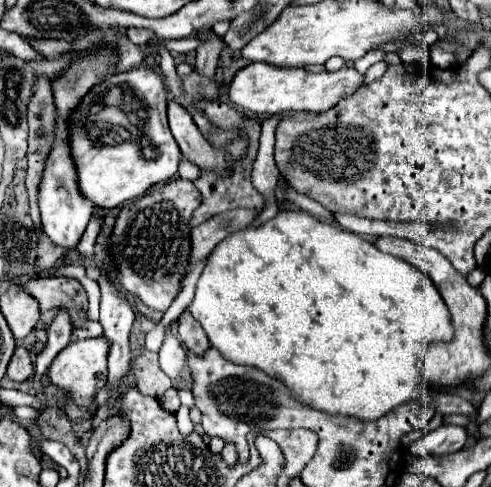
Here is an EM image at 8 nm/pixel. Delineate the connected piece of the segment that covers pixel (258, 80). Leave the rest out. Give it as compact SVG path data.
M249 64L241 68L231 84L229 84L229 100L253 114L277 114L285 110L305 110L305 112L325 112L333 108L341 96L353 94L359 84L363 82L363 76L355 68L341 68L337 72L311 72L305 68L273 68L271 64Z

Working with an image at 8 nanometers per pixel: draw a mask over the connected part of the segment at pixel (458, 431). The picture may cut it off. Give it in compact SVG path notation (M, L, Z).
M441 424L439 428L427 432L421 440L409 446L409 452L415 456L433 456L433 454L451 454L465 446L467 428L455 424Z

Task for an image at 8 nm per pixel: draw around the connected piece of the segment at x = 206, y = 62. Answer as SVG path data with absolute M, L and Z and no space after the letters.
M205 38L201 42L201 46L197 48L197 64L195 64L195 72L203 74L207 78L215 78L215 68L217 68L217 58L219 52L223 50L223 40L221 38Z

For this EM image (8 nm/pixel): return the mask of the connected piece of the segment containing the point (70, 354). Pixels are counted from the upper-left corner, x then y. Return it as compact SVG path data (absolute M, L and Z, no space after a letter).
M107 336L87 338L87 340L73 340L53 360L53 364L49 368L49 380L53 384L57 384L59 388L63 388L63 392L67 392L75 400L75 404L79 408L95 412L97 406L93 404L93 396L105 386L105 380L107 380L105 372L107 372L109 348L111 348L111 342L109 342Z

